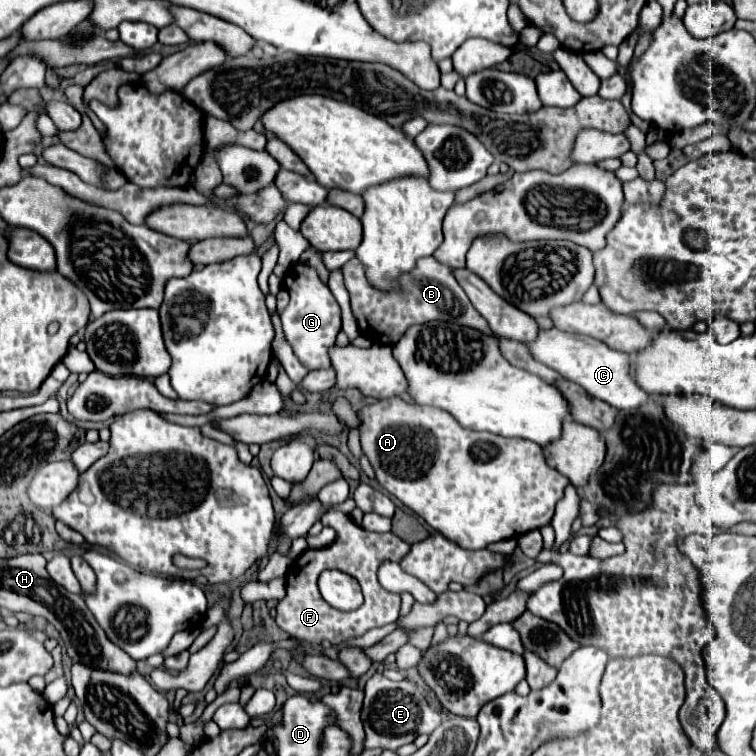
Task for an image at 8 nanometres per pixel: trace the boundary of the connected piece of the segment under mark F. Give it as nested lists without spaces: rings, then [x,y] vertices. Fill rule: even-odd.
[[[329,510],[321,516],[321,524],[329,526],[335,530],[335,542],[329,544],[327,548],[321,550],[309,550],[303,552],[299,558],[295,558],[287,570],[287,596],[279,600],[277,604],[277,626],[285,630],[291,638],[305,640],[311,644],[321,644],[323,640],[331,644],[343,644],[351,638],[363,636],[367,630],[385,626],[389,622],[395,622],[399,618],[399,608],[401,608],[401,594],[387,592],[377,578],[377,570],[383,562],[401,562],[411,546],[395,536],[393,532],[387,534],[377,534],[377,532],[367,532],[361,528],[353,518],[341,510]],[[327,568],[337,568],[355,580],[359,580],[359,586],[363,590],[365,602],[353,610],[353,612],[339,612],[331,608],[319,594],[317,588],[317,578],[323,570]]]

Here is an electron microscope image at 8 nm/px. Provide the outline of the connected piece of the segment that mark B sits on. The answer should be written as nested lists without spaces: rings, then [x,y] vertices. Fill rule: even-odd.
[[[353,258],[349,262],[349,268],[343,268],[345,288],[351,294],[351,308],[357,320],[357,326],[363,336],[373,338],[379,344],[393,346],[409,326],[425,324],[431,320],[443,320],[443,322],[457,322],[461,326],[471,326],[477,330],[487,330],[487,322],[477,314],[477,310],[471,306],[465,290],[457,282],[453,270],[441,262],[431,258],[421,258],[417,262],[417,268],[403,278],[403,290],[399,294],[379,294],[379,290],[371,290],[367,286],[367,278],[363,278],[363,266],[359,266],[359,260]]]

